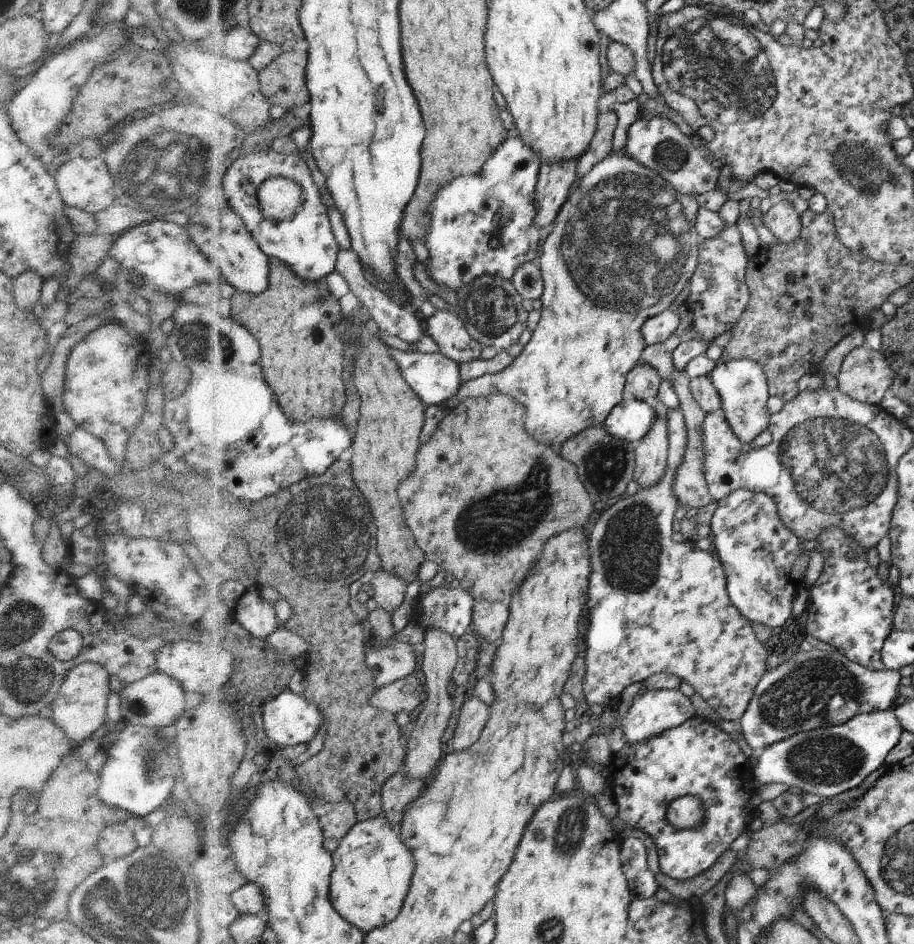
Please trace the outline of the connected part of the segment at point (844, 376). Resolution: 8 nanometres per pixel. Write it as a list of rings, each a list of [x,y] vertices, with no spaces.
[[[861,344],[844,358],[838,372],[838,390],[851,400],[880,405],[894,380],[894,372],[880,351]]]

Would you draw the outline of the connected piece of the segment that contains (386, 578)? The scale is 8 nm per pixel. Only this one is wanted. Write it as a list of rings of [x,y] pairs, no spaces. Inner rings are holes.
[[[382,569],[374,577],[375,597],[373,602],[376,606],[388,610],[390,614],[396,610],[399,606],[402,606],[404,600],[406,600],[406,594],[408,594],[408,582],[404,578],[400,578],[398,574],[394,572],[388,572],[386,569]]]

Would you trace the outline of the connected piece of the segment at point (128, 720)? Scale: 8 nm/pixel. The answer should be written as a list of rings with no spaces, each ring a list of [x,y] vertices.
[[[154,671],[146,678],[124,686],[120,694],[120,714],[127,725],[148,726],[149,728],[174,727],[178,718],[184,714],[191,697],[184,693],[182,684],[170,674]]]

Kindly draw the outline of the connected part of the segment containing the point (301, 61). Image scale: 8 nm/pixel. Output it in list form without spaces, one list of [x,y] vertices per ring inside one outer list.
[[[293,50],[284,52],[261,71],[263,94],[279,107],[296,110],[310,104],[312,96],[308,87],[309,52]]]

